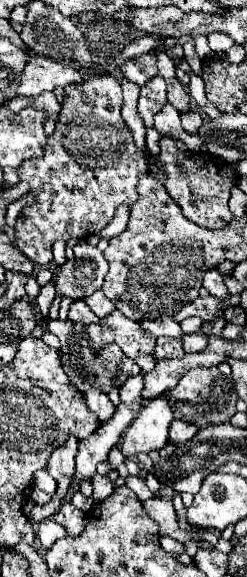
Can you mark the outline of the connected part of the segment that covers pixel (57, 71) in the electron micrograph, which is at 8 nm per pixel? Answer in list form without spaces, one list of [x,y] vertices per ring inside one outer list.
[[[33,56],[23,70],[17,96],[39,96],[45,90],[53,90],[57,86],[65,88],[77,82],[83,82],[83,74],[73,66],[73,62]]]

